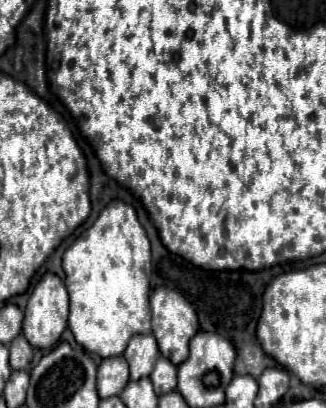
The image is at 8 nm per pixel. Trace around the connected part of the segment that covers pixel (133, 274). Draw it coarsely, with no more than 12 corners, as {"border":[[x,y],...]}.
{"border":[[110,202],[66,248],[68,326],[100,358],[150,332],[150,240]]}

